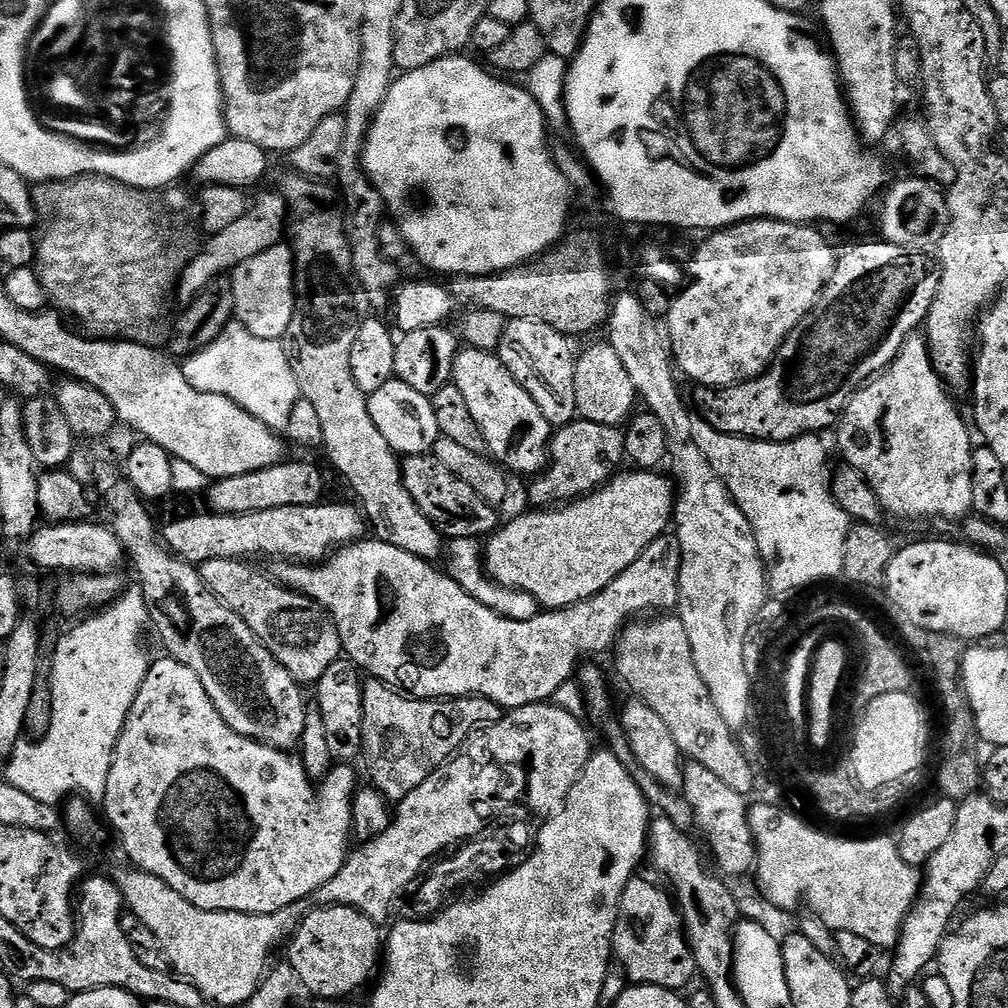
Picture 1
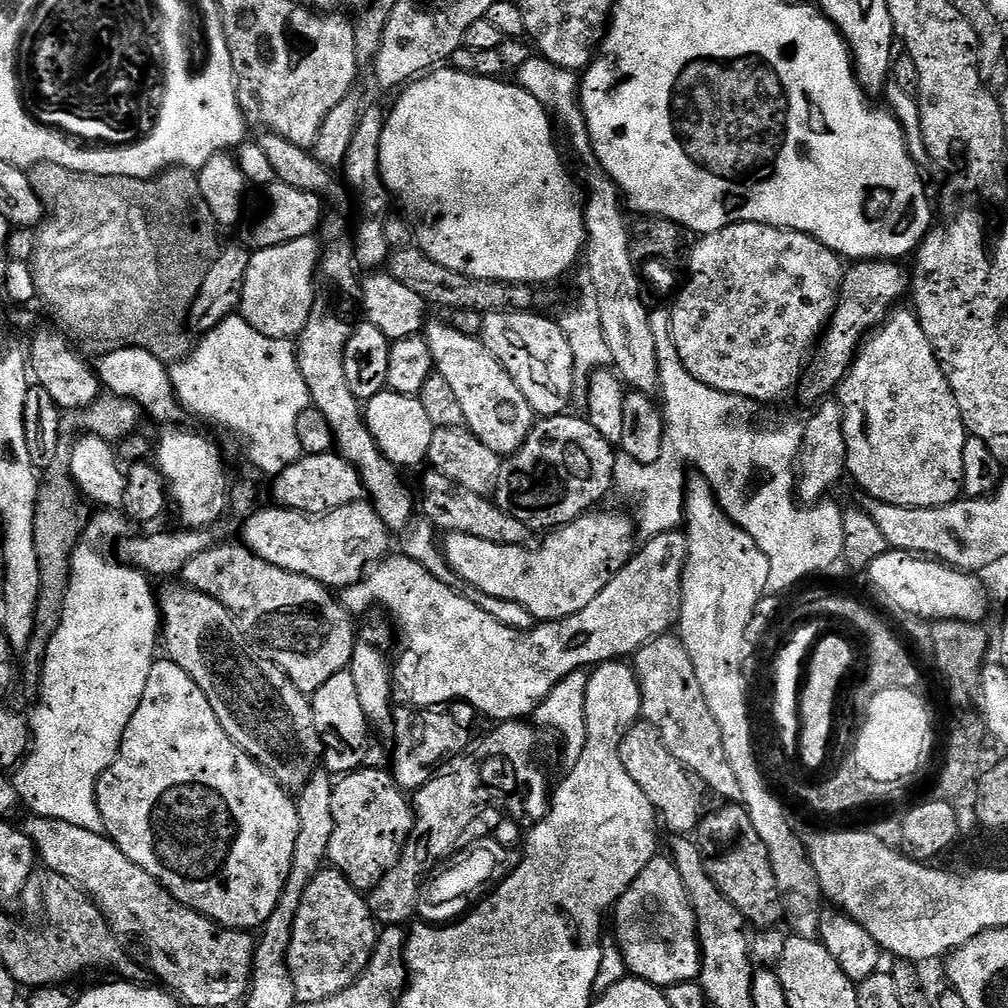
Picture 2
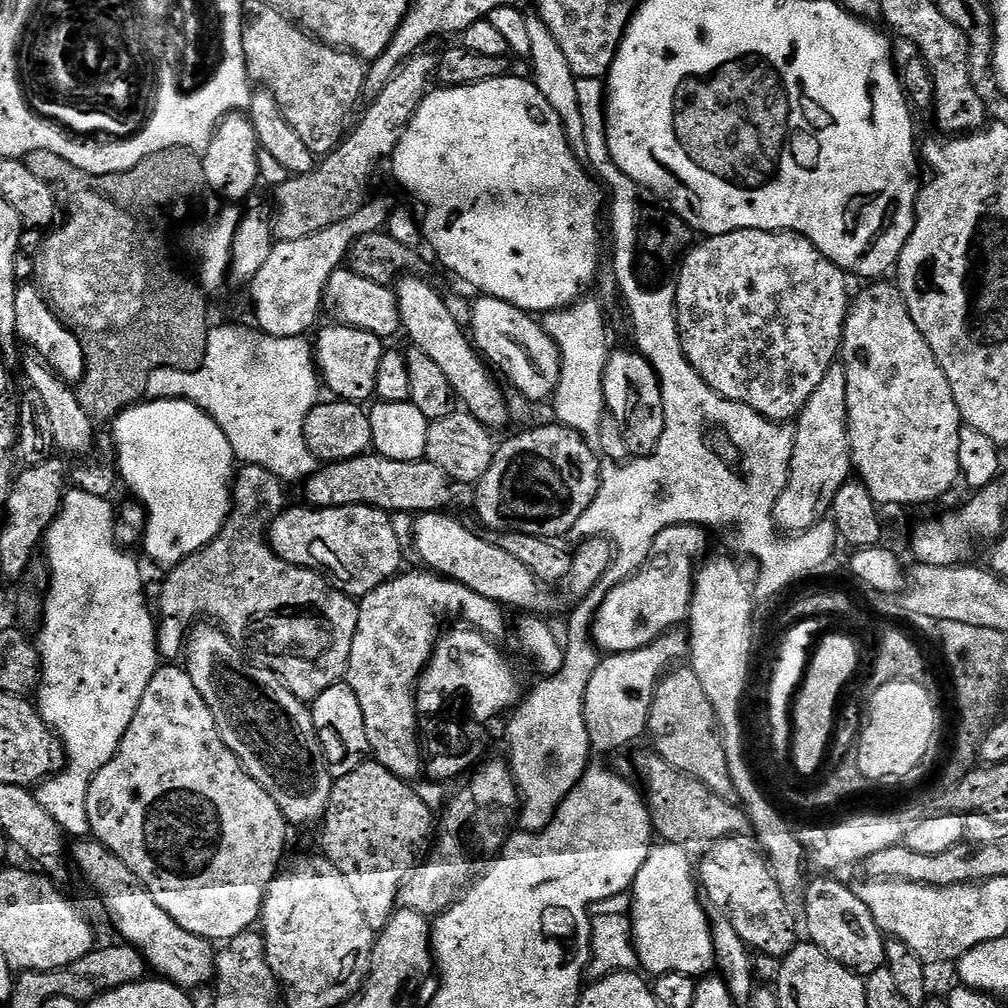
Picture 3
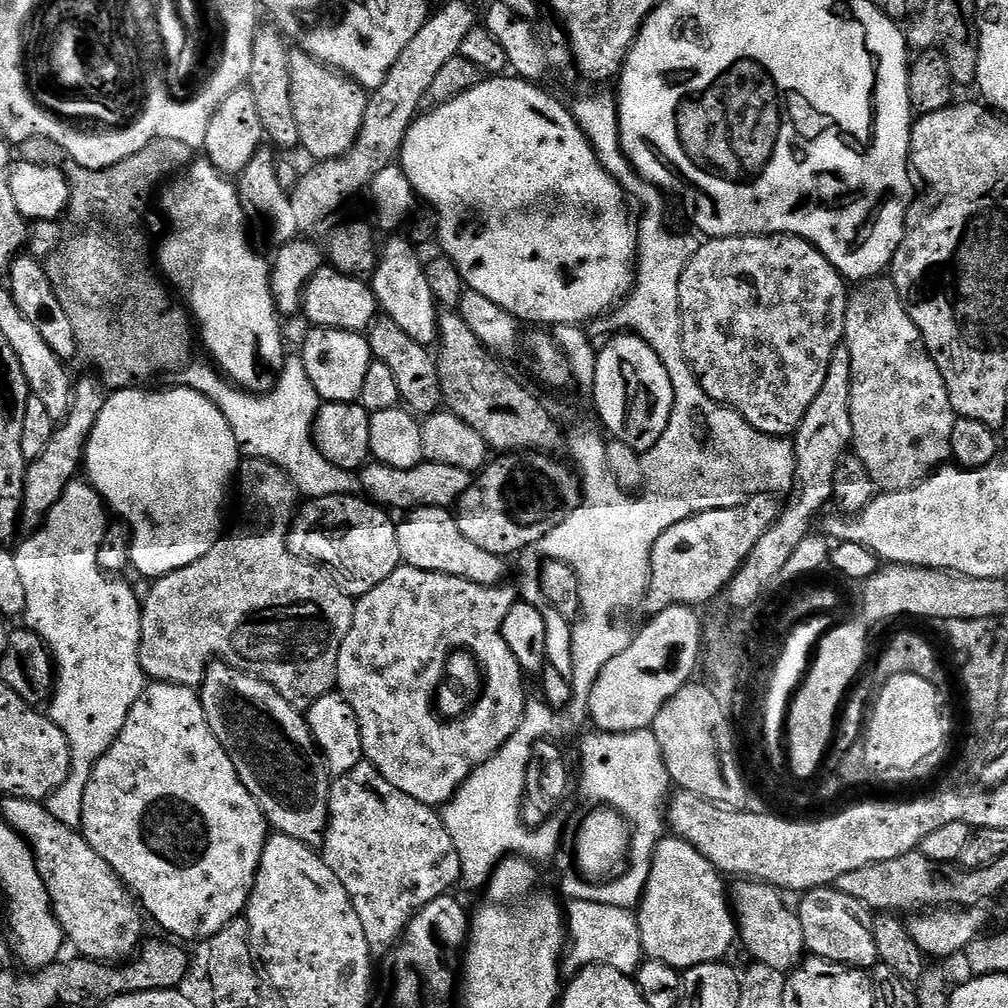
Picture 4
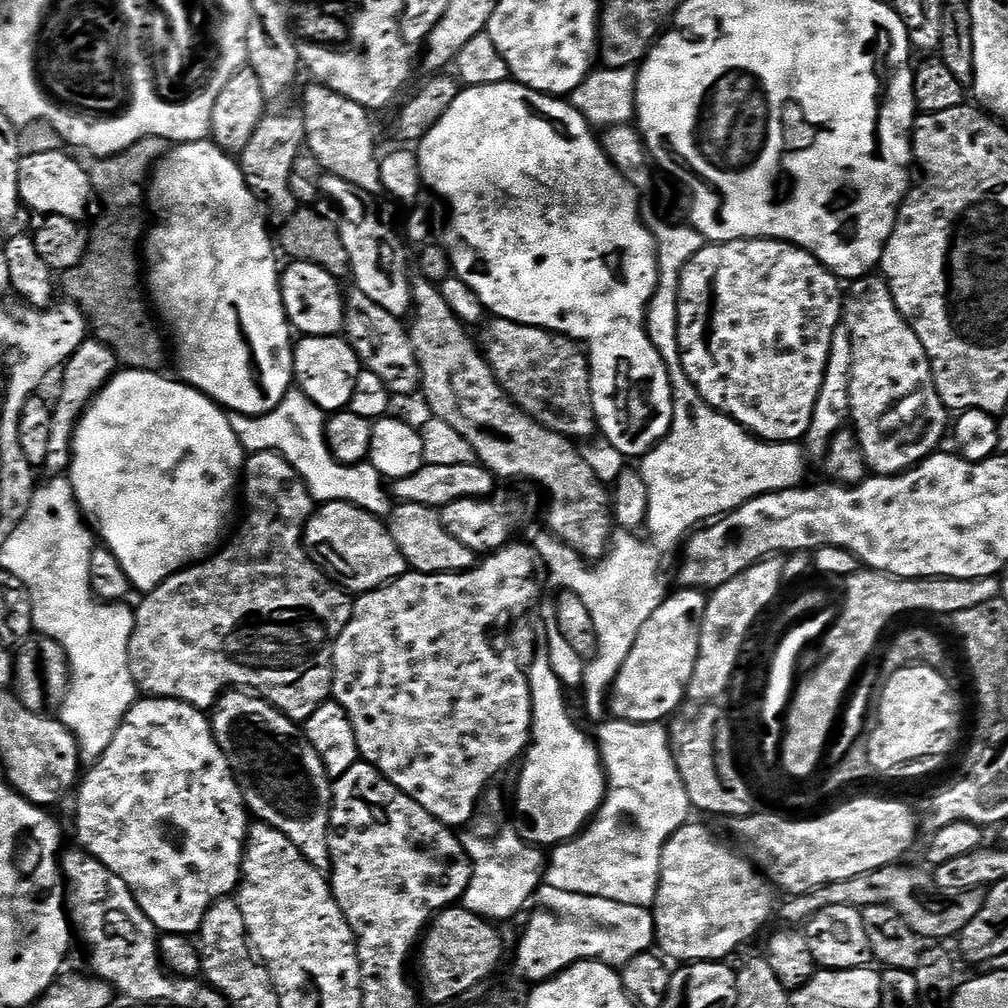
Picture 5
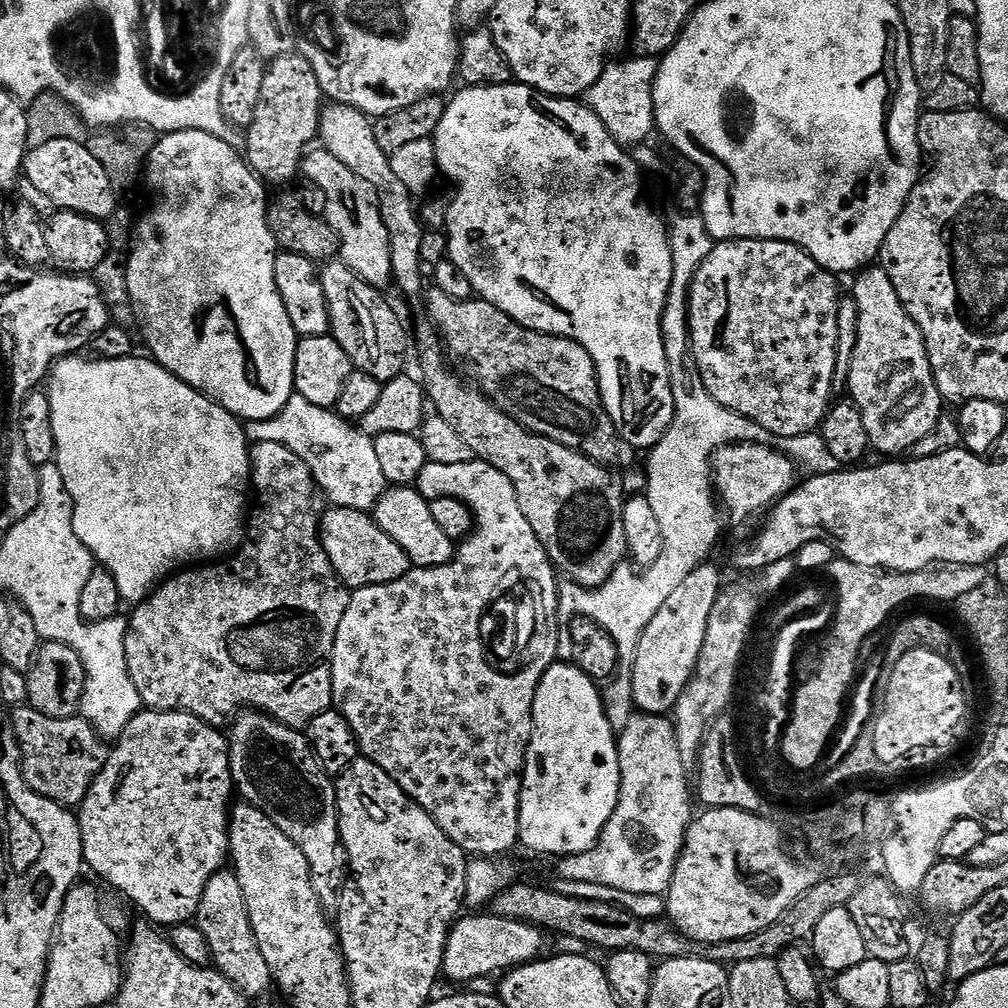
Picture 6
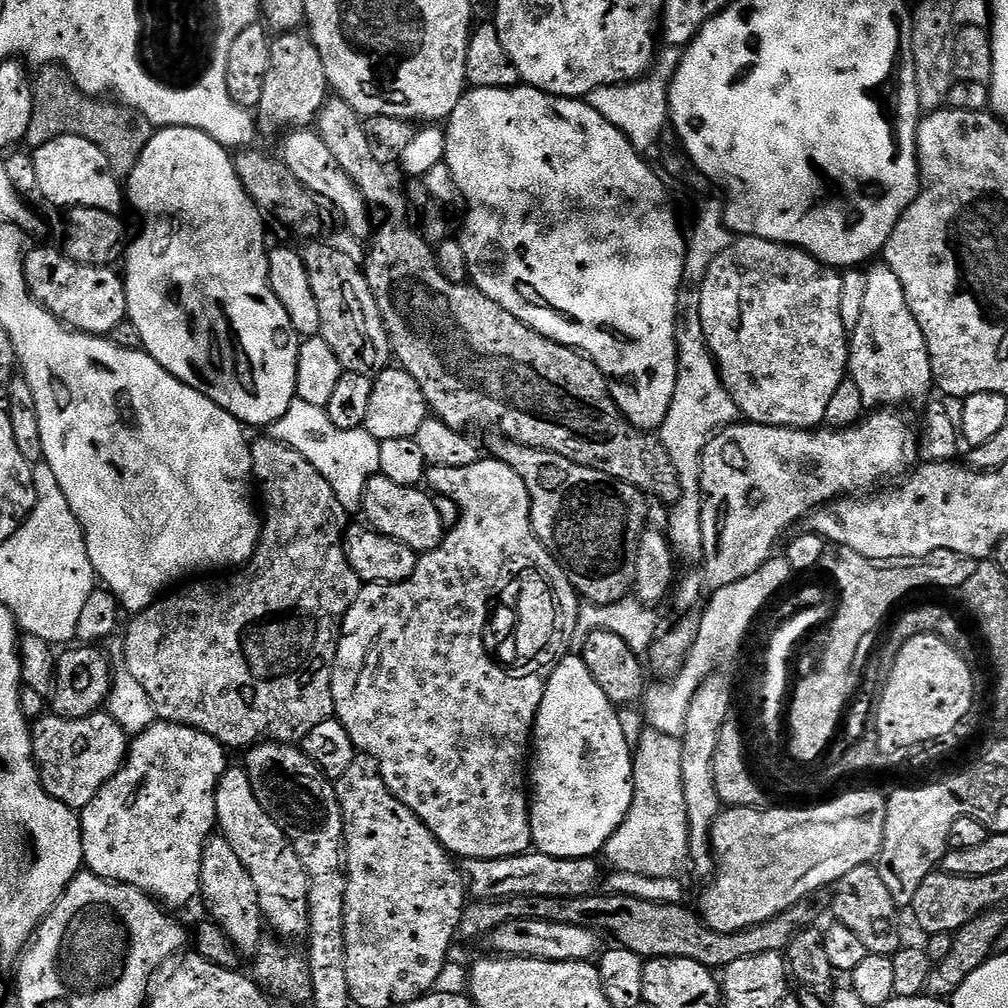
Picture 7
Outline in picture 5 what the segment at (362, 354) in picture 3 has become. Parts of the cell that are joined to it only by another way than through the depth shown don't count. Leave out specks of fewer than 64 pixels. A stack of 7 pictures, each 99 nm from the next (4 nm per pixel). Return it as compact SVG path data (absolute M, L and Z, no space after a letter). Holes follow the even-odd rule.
M343 335L306 336L297 339L292 354L292 374L299 391L314 402L320 411L333 414L345 411L358 383L358 374L362 365L358 354L353 350Z

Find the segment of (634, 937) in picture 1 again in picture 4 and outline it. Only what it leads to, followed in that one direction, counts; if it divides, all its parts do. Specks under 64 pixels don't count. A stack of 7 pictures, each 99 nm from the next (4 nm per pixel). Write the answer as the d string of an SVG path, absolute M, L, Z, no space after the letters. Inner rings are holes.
M665 838L656 847L652 856L650 878L646 882L644 897L640 900L638 917L641 928L641 946L643 955L650 960L666 962L687 970L699 964L715 964L723 961L724 956L738 940L738 921L730 903L730 892L724 889L725 877L700 854L694 846L679 838Z

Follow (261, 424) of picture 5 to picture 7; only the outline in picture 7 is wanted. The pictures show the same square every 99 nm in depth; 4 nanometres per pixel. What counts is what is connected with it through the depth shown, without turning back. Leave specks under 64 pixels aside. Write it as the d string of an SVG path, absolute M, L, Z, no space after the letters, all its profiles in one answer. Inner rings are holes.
M297 398L293 400L290 410L272 423L270 436L298 450L298 454L302 454L302 458L306 458L306 462L310 462L310 466L314 466L314 470L318 470L322 478L330 482L330 490L334 490L338 502L342 502L345 513L352 514L355 508L357 511L363 505L366 486L370 478L380 471L380 441L372 437L365 427L338 430L338 426L330 422L325 409L310 406L310 402Z

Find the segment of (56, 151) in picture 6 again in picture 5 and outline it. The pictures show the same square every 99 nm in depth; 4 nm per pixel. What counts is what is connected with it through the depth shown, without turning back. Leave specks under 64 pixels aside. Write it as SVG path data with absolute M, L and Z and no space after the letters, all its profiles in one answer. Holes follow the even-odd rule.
M67 151L48 154L21 156L18 166L18 190L20 203L25 209L40 212L41 217L61 216L84 222L94 204L92 183L83 163L77 162L72 168L72 160Z

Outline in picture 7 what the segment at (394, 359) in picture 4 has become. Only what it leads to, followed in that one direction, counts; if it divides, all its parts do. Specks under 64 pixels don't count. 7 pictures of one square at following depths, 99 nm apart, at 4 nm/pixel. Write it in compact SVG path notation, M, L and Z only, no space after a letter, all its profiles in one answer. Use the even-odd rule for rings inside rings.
M308 242L302 255L314 298L318 301L318 314L322 318L320 336L334 350L345 372L375 377L393 363L392 347L382 322L382 314L374 302L374 294L364 277L361 265L348 252L332 244Z

